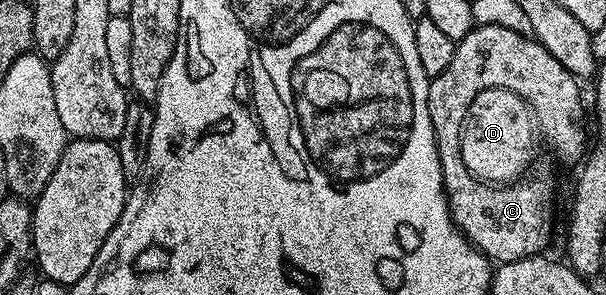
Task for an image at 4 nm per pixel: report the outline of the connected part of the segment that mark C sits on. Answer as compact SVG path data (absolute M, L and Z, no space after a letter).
M475 24L474 28L468 31L468 35L464 35L464 39L456 42L452 63L448 63L448 67L444 67L440 75L433 77L428 87L428 115L432 119L432 129L440 155L442 182L446 188L446 198L450 201L450 216L469 241L494 263L512 263L516 259L536 257L549 250L546 248L549 247L550 236L554 233L554 189L542 177L527 176L513 183L483 183L472 175L472 171L468 171L462 158L462 126L466 123L466 116L476 95L489 89L507 89L520 95L533 109L541 136L550 140L551 147L564 160L574 161L587 152L586 129L582 126L586 109L582 106L579 78L569 73L560 63L560 59L556 59L556 55L549 53L533 36L518 32L517 28L509 29L503 25Z

